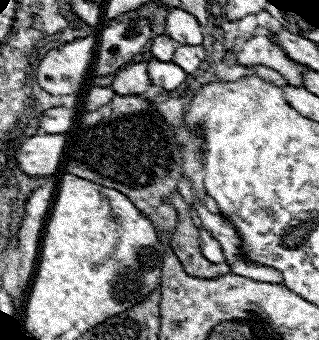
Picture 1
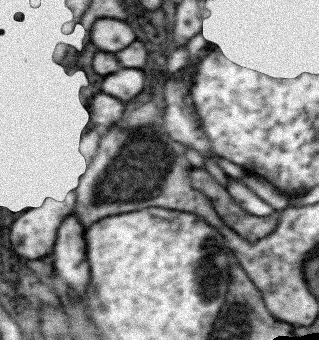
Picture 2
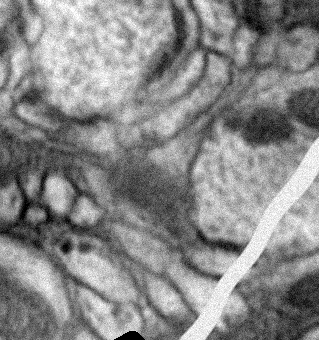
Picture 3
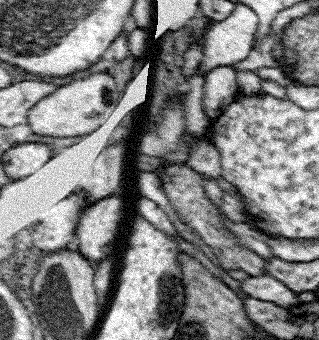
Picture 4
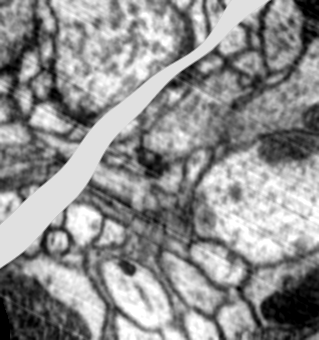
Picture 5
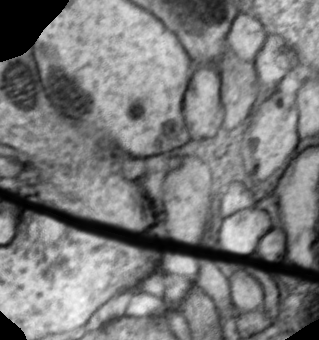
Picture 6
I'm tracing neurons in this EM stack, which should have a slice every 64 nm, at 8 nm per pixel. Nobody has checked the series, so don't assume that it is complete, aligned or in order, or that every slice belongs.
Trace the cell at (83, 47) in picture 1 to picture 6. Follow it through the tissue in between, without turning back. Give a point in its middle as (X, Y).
(315, 104)

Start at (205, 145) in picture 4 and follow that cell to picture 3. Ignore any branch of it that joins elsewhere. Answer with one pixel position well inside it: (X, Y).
(134, 114)

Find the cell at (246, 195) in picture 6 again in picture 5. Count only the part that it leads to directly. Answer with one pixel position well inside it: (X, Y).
(114, 234)

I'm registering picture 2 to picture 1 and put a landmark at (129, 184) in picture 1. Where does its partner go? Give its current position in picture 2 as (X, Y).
(158, 195)

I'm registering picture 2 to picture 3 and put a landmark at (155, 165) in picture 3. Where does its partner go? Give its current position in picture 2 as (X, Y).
(160, 173)

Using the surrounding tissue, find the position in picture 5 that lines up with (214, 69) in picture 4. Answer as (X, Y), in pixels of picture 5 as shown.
(29, 120)

